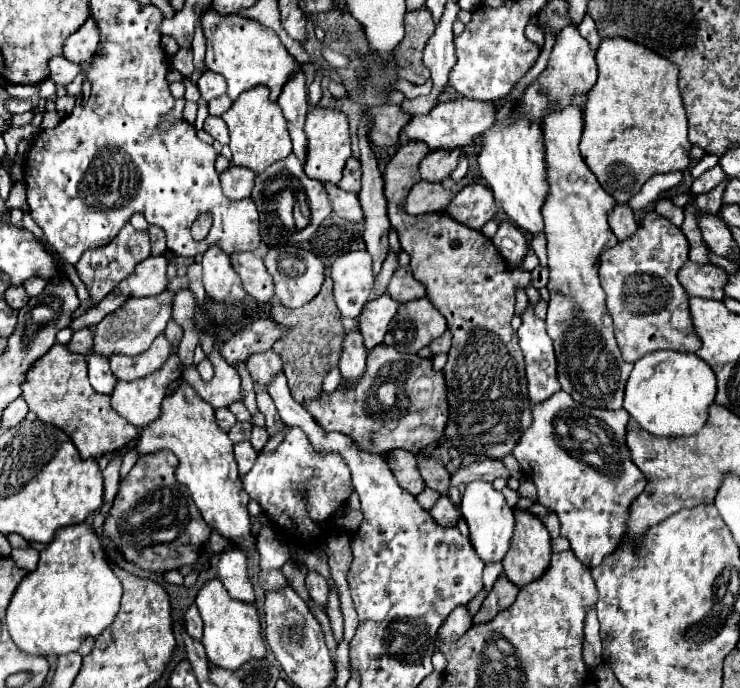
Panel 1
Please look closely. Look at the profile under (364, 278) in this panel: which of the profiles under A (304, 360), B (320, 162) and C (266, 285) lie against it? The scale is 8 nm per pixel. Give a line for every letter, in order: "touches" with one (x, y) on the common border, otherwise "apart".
A: touches (332, 292)
B: apart
C: apart

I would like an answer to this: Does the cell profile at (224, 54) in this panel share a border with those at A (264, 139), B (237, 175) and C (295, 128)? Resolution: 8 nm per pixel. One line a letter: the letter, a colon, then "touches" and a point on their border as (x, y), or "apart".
A: touches (254, 87)
B: apart
C: touches (286, 83)

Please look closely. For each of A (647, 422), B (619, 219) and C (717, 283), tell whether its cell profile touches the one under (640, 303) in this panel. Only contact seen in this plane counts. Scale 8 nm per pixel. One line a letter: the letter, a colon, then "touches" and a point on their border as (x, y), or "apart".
A: touches (664, 349)
B: touches (632, 235)
C: touches (681, 283)

